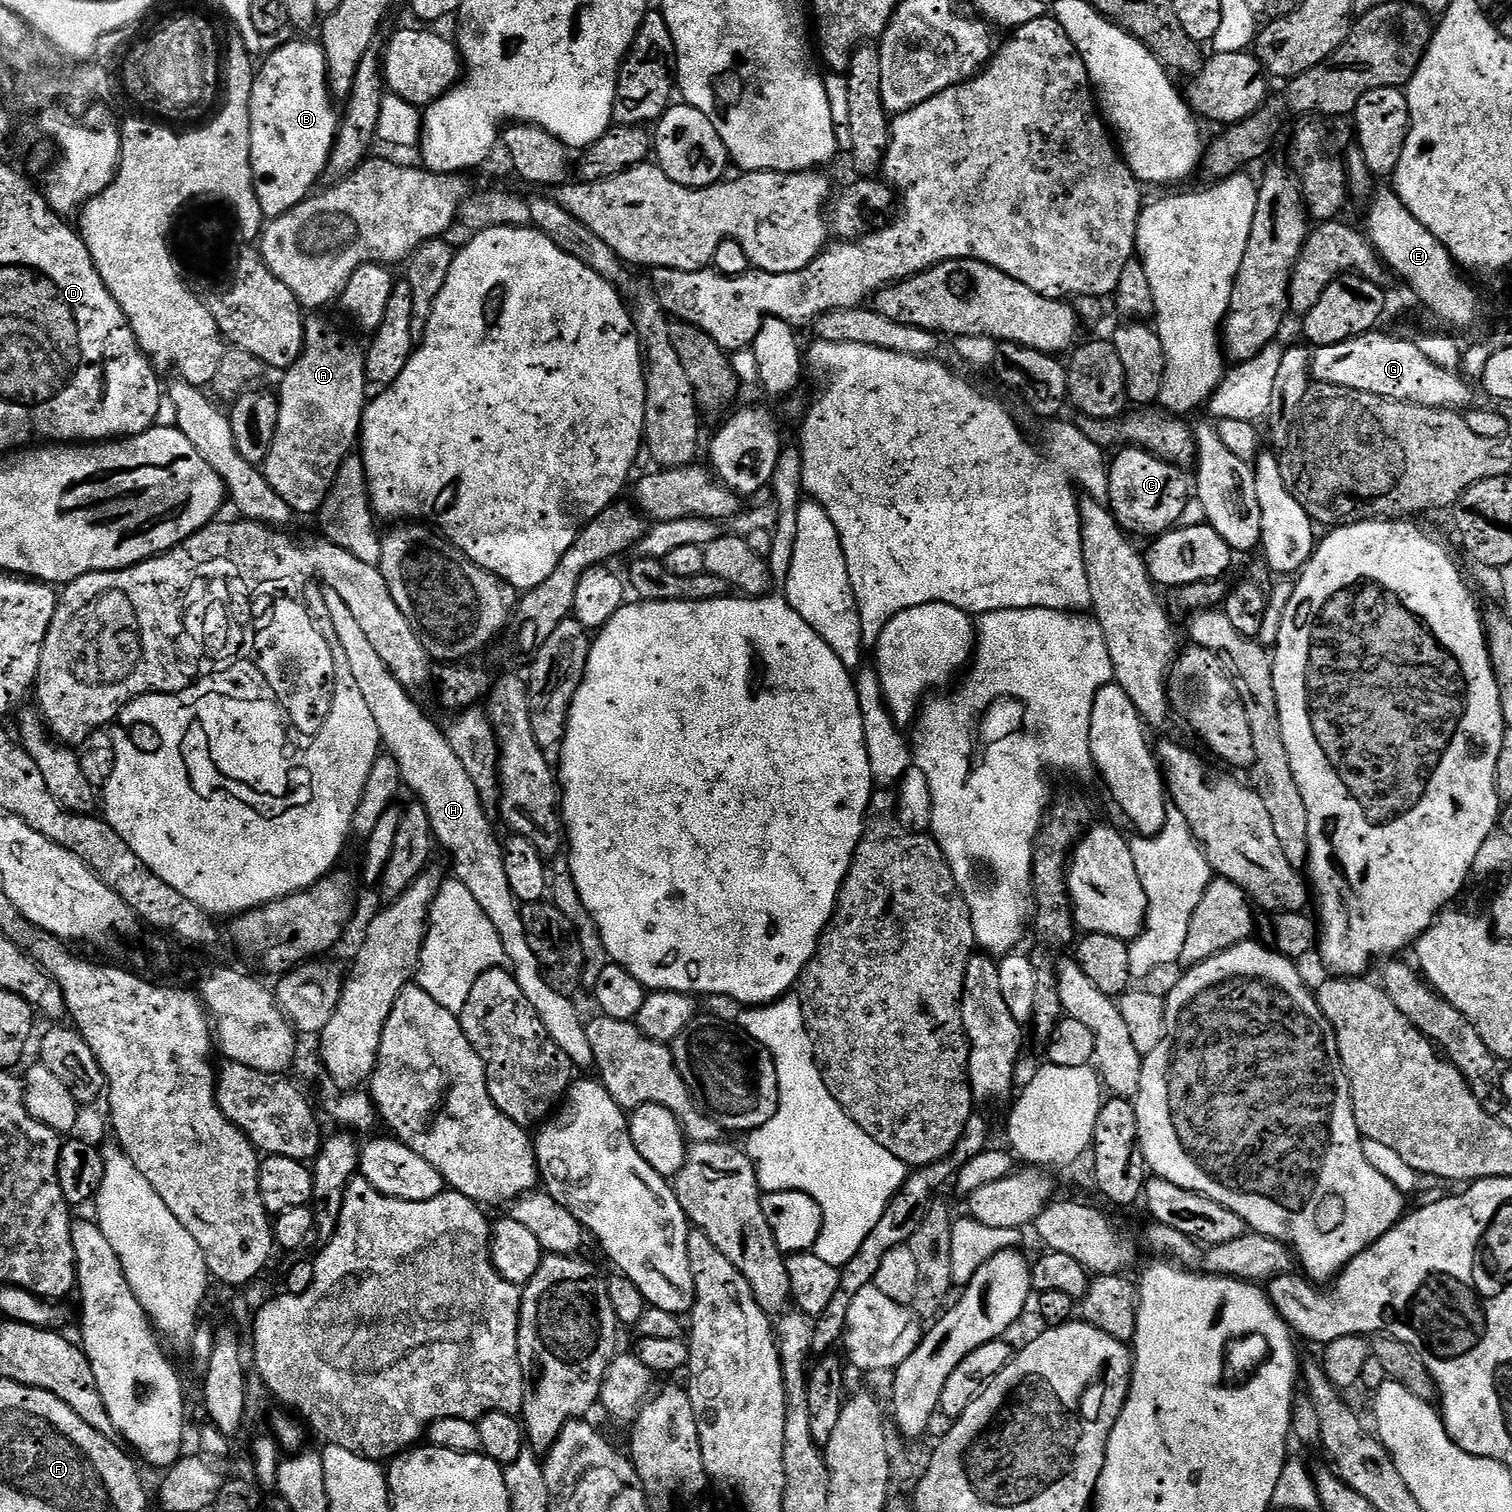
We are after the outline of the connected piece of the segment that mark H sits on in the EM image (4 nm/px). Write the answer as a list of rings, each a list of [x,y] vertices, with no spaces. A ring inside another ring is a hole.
[[[324,588],[323,594],[326,614],[330,614],[330,631],[342,645],[342,654],[346,654],[346,662],[366,697],[370,714],[374,714],[381,745],[387,755],[398,762],[403,787],[407,791],[409,788],[416,795],[413,797],[426,810],[435,843],[452,852],[455,879],[463,882],[466,890],[474,894],[474,902],[478,902],[486,918],[494,922],[494,930],[498,930],[498,938],[502,938],[507,963],[512,963],[510,971],[516,977],[518,986],[522,986],[522,994],[526,994],[530,1006],[538,1010],[542,1026],[546,1026],[550,1038],[554,1038],[556,1045],[564,1051],[566,1058],[570,1058],[573,1066],[577,1069],[591,1069],[594,1065],[594,1050],[590,1050],[590,1038],[586,1038],[585,1021],[580,1021],[580,1012],[572,1005],[575,1003],[569,997],[558,994],[558,990],[548,985],[538,958],[534,958],[534,950],[530,950],[530,942],[526,942],[526,926],[522,926],[520,917],[521,905],[514,898],[510,882],[506,879],[501,837],[496,837],[492,829],[493,821],[478,798],[478,790],[474,790],[474,782],[470,782],[470,774],[466,774],[466,766],[462,766],[458,754],[454,754],[442,728],[434,724],[412,701],[413,693],[404,688],[398,678],[390,674],[386,662],[378,658],[374,646],[358,627],[358,621],[346,607],[346,602],[342,602],[338,590]]]

